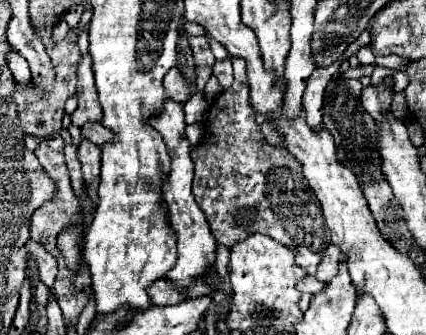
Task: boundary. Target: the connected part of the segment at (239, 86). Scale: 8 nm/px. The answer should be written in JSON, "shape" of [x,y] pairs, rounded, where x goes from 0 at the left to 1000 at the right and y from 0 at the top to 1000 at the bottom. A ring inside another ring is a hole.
{"shape":[[[561,170],[542,182],[552,242],[491,313],[481,415],[448,445],[448,475],[458,487],[453,588],[486,642],[509,725],[547,737],[556,719],[570,719],[585,701],[617,696],[688,743],[697,791],[725,815],[711,827],[711,839],[702,839],[697,863],[707,875],[739,881],[763,863],[763,845],[735,821],[758,773],[758,749],[777,725],[777,690],[763,672],[763,648],[749,624],[739,576],[730,576],[730,558],[711,528],[702,481],[692,481],[674,445],[631,433],[613,403],[608,373],[599,367],[603,337],[585,307],[575,182]],[[561,624],[599,624],[599,660],[556,666]]]}

